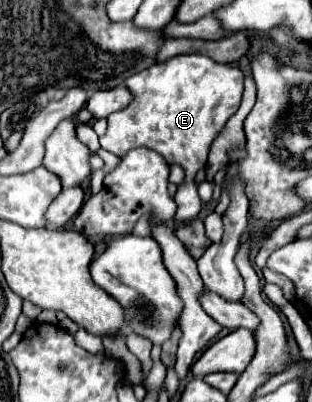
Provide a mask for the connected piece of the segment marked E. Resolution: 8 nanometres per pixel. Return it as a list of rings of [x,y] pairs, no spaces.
[[[180,54],[164,64],[154,64],[124,80],[132,92],[132,102],[108,116],[108,130],[100,146],[118,158],[124,152],[146,146],[160,152],[168,164],[178,164],[186,172],[184,184],[176,192],[176,222],[194,220],[202,208],[194,176],[206,166],[210,146],[224,128],[226,120],[238,110],[244,90],[244,74],[230,64],[214,62],[204,54]]]

